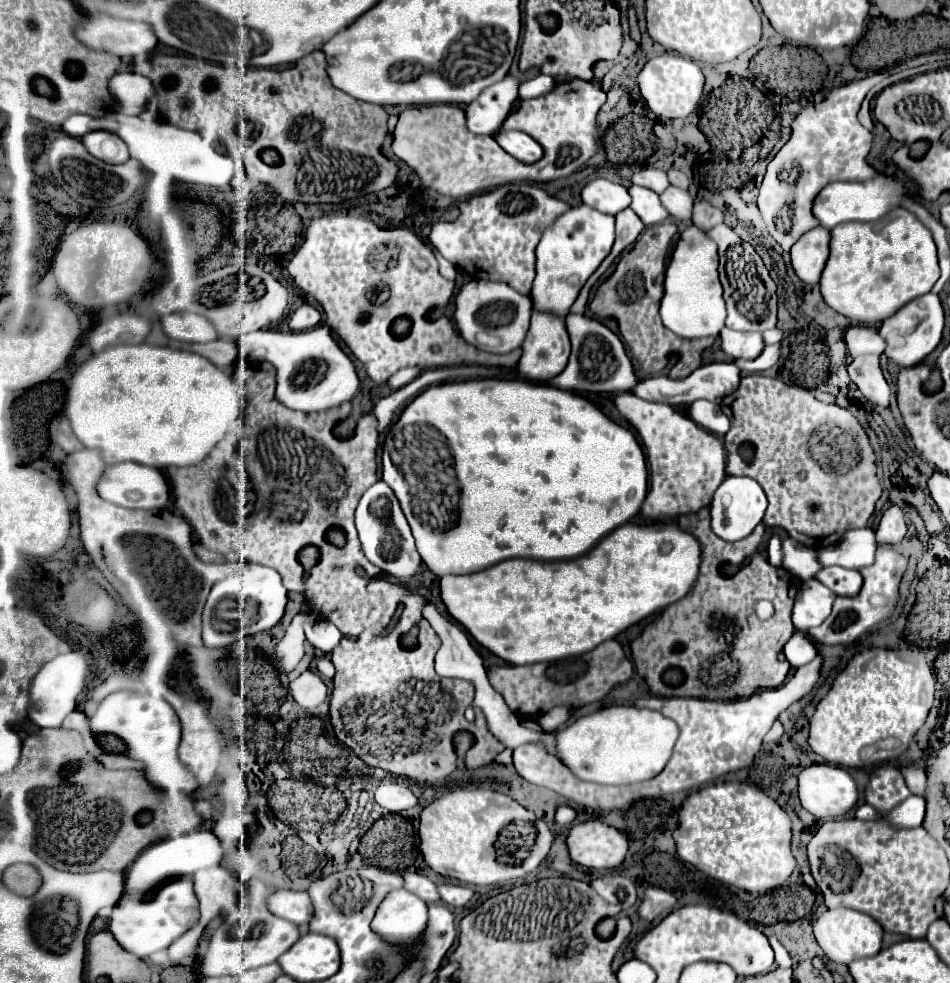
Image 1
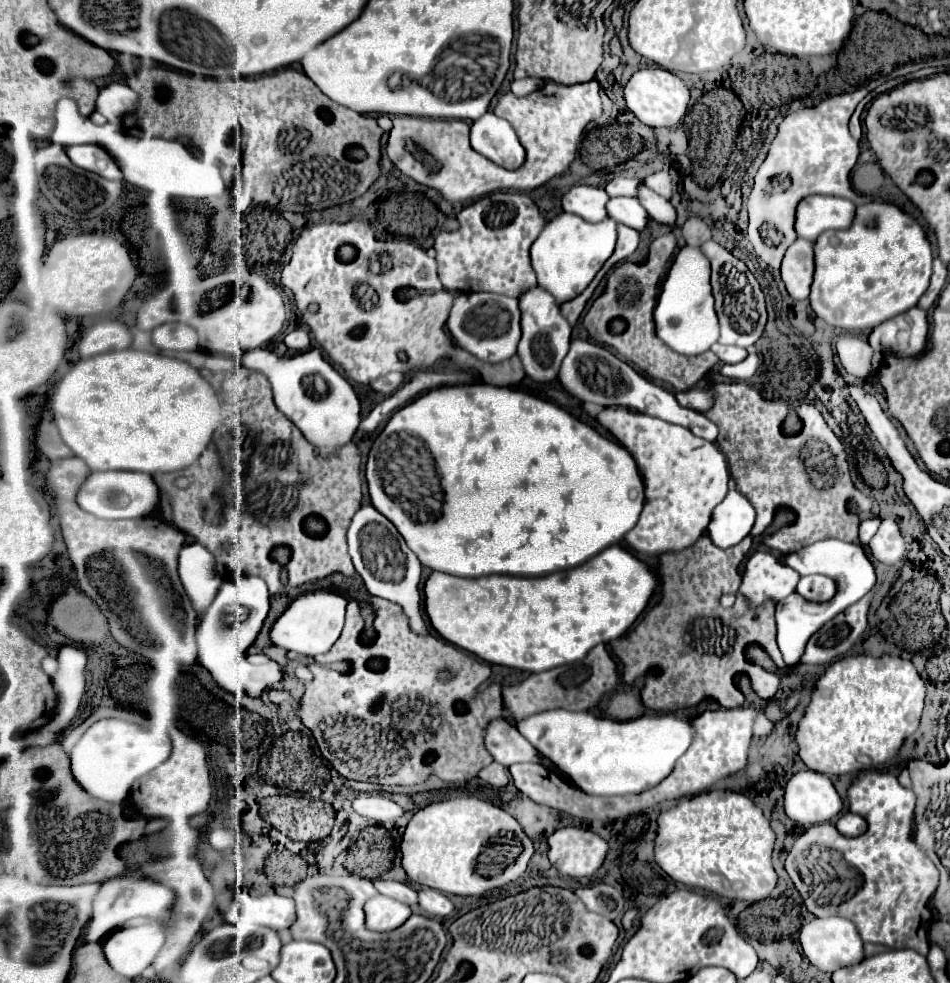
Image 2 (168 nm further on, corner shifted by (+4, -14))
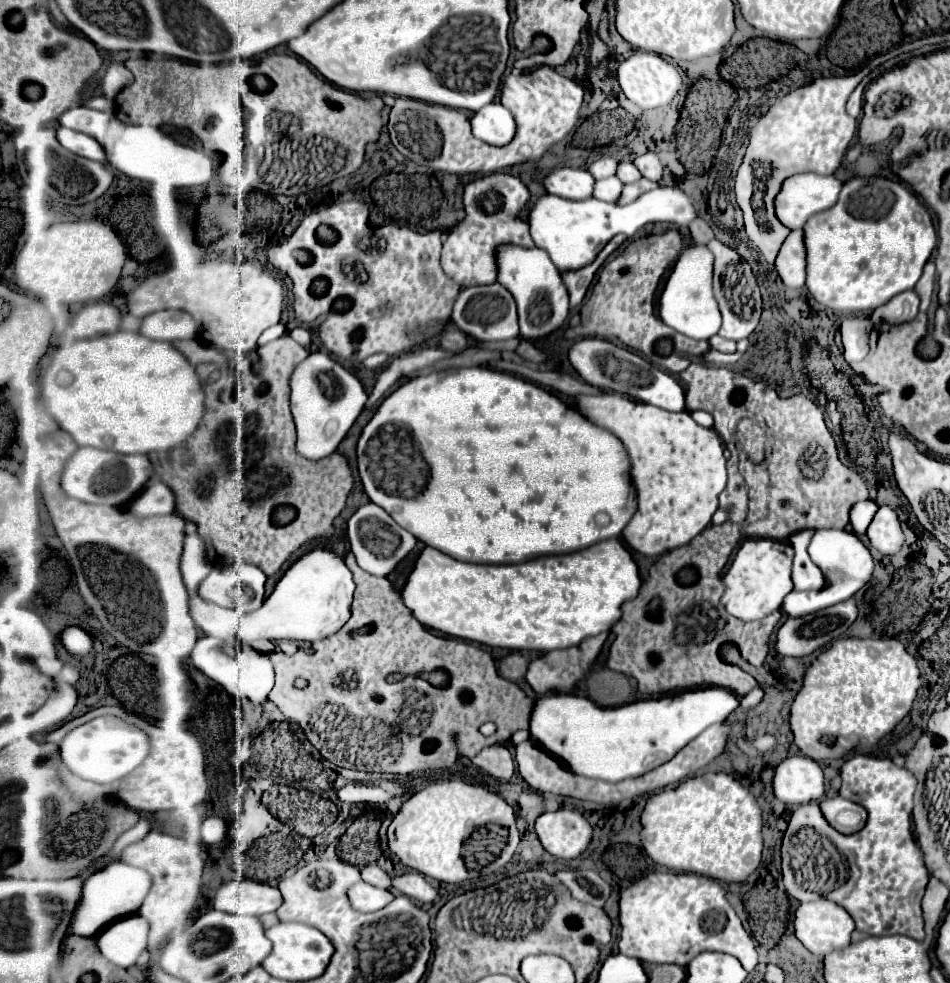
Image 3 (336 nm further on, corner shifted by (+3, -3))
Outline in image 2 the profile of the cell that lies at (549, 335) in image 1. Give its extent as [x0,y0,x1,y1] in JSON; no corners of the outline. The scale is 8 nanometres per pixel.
[519,285,571,381]

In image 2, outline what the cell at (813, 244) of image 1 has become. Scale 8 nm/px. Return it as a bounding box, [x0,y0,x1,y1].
[781,239,813,299]

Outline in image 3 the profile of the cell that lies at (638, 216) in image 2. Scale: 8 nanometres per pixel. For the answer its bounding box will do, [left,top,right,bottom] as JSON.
[594,176,624,204]

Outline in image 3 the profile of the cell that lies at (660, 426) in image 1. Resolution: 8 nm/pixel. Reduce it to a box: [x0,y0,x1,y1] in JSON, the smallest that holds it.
[578,392,726,556]

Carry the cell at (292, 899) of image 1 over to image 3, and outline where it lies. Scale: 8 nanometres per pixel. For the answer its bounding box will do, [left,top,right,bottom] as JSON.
[212,880,282,916]

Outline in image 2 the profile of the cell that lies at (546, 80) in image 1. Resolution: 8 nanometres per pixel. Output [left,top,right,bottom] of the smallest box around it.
[511,77,543,97]

